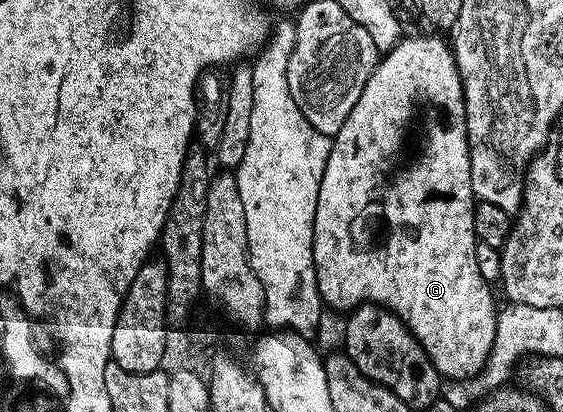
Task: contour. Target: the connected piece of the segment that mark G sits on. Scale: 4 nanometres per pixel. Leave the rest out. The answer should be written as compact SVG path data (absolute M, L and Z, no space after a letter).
M404 36L388 53L380 56L378 67L373 71L373 75L369 75L369 83L365 83L365 91L361 91L361 99L357 99L357 107L349 111L341 131L335 134L331 154L325 163L317 195L317 215L313 223L313 259L319 296L322 297L324 306L328 309L354 311L368 303L381 305L406 325L409 332L415 336L415 342L422 347L425 355L433 363L435 370L444 378L471 379L482 373L483 364L491 354L497 331L497 304L495 305L495 297L491 294L492 286L483 278L481 271L477 271L477 242L473 227L476 204L477 198L471 189L463 81L459 77L452 46L448 42L446 45L439 37Z

